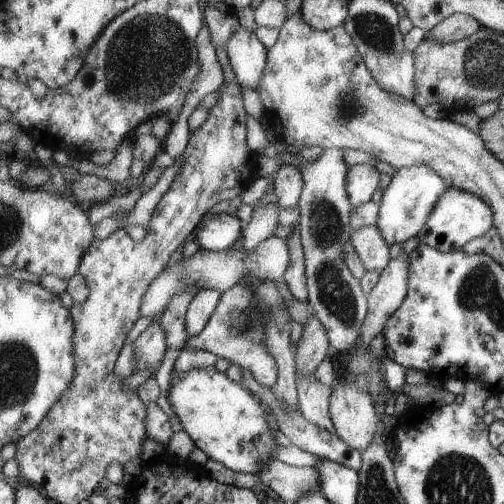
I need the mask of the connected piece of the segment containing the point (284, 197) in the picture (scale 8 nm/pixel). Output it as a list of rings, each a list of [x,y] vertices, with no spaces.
[[[282,165],[280,170],[274,174],[272,185],[281,211],[285,214],[292,213],[292,209],[298,205],[303,190],[300,170],[293,165]]]

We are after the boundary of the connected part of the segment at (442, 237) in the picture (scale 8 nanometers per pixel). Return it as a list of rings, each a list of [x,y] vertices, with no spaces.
[[[450,187],[444,197],[438,201],[437,208],[430,215],[425,228],[418,235],[421,244],[436,248],[436,250],[450,253],[461,250],[474,238],[487,234],[494,228],[495,212],[485,199],[466,190]]]

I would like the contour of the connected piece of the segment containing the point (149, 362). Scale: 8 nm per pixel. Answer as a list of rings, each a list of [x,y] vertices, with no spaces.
[[[155,319],[149,326],[134,340],[134,360],[136,360],[135,372],[148,372],[159,368],[162,365],[166,345],[166,332],[162,330],[160,322]]]

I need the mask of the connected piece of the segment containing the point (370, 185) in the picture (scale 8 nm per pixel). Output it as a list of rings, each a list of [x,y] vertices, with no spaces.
[[[369,163],[353,165],[349,168],[348,192],[353,207],[366,205],[372,200],[381,174],[376,166]]]

